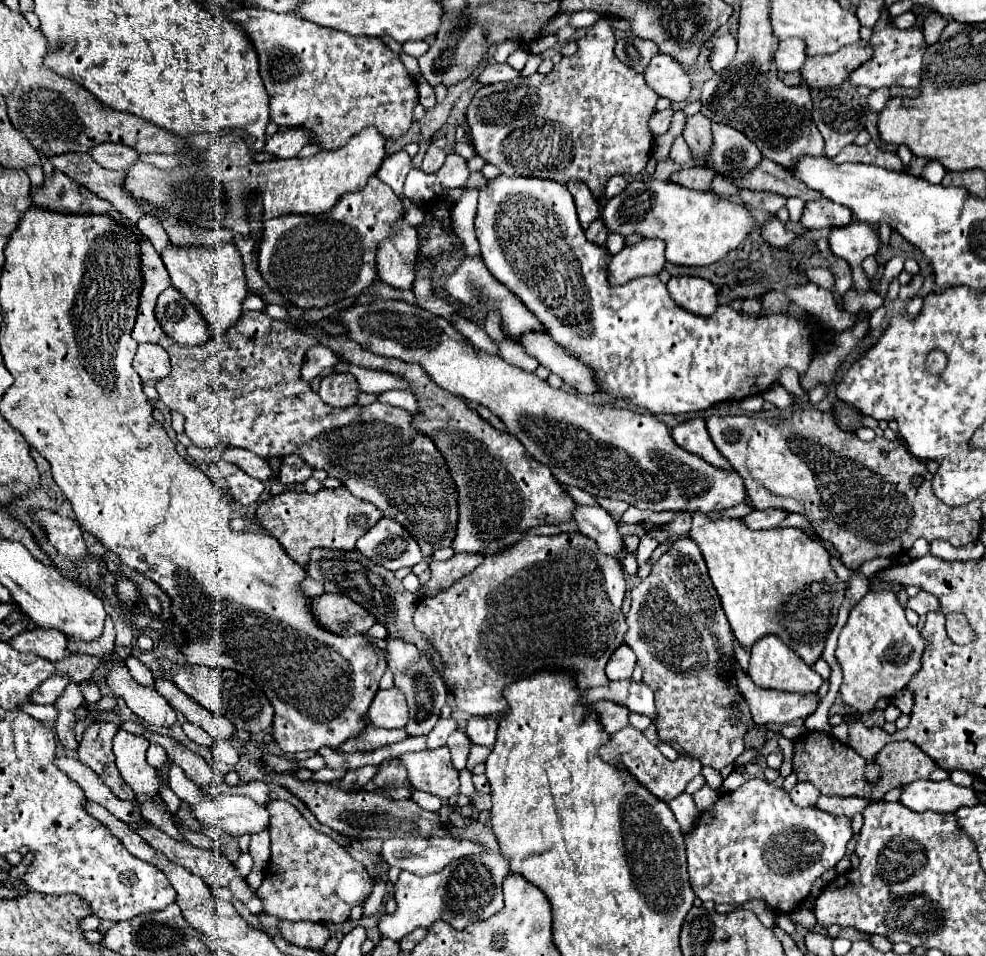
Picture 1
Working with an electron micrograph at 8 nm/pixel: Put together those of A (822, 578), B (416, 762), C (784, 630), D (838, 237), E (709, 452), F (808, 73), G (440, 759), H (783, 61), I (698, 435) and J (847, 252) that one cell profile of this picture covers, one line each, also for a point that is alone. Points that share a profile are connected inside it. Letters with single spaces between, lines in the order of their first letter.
A C
B G
D J
E I
F
H

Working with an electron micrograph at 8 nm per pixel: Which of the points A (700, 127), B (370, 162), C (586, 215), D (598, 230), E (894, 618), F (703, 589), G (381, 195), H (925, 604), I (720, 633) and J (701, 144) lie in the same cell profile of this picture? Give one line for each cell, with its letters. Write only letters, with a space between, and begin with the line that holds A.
A J
B
C
D
E
F I
G
H

